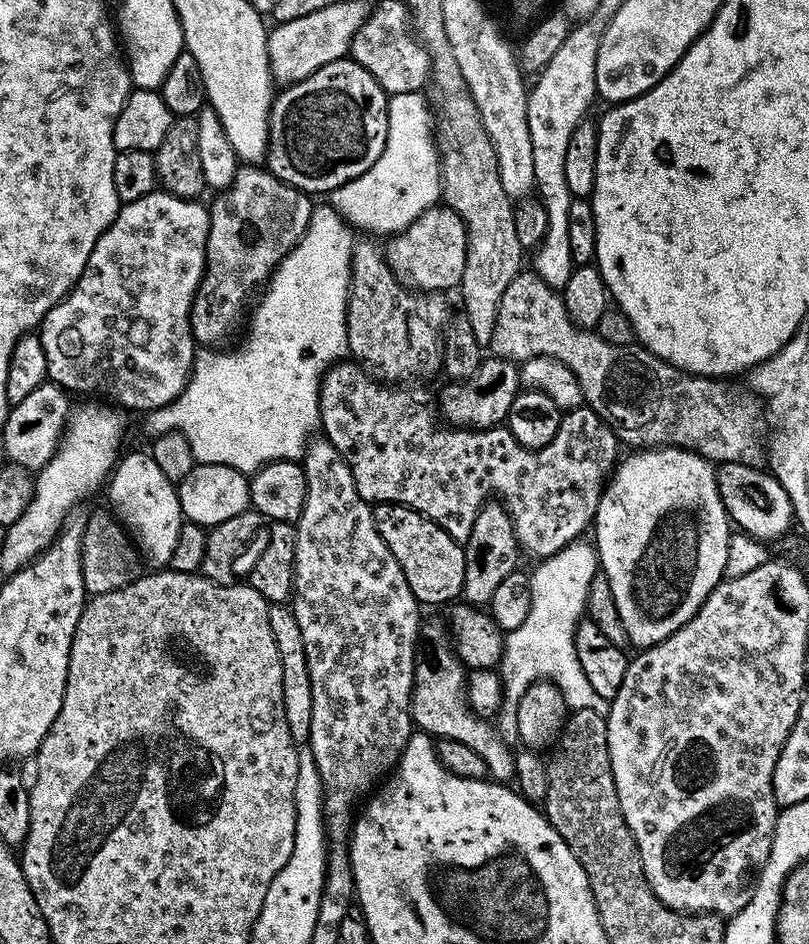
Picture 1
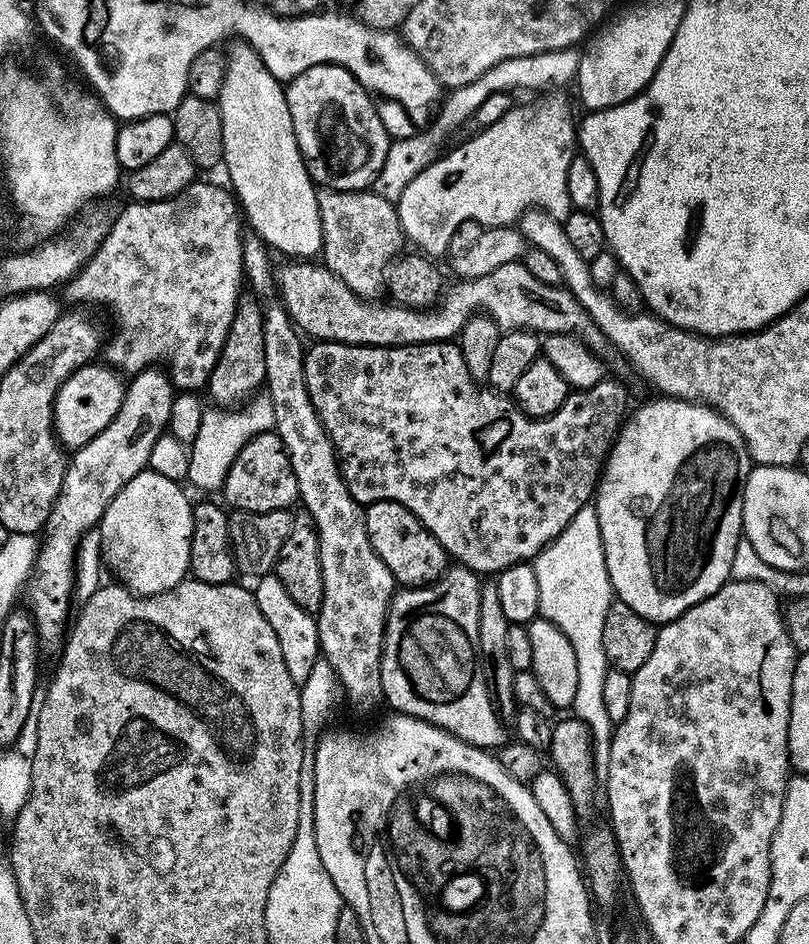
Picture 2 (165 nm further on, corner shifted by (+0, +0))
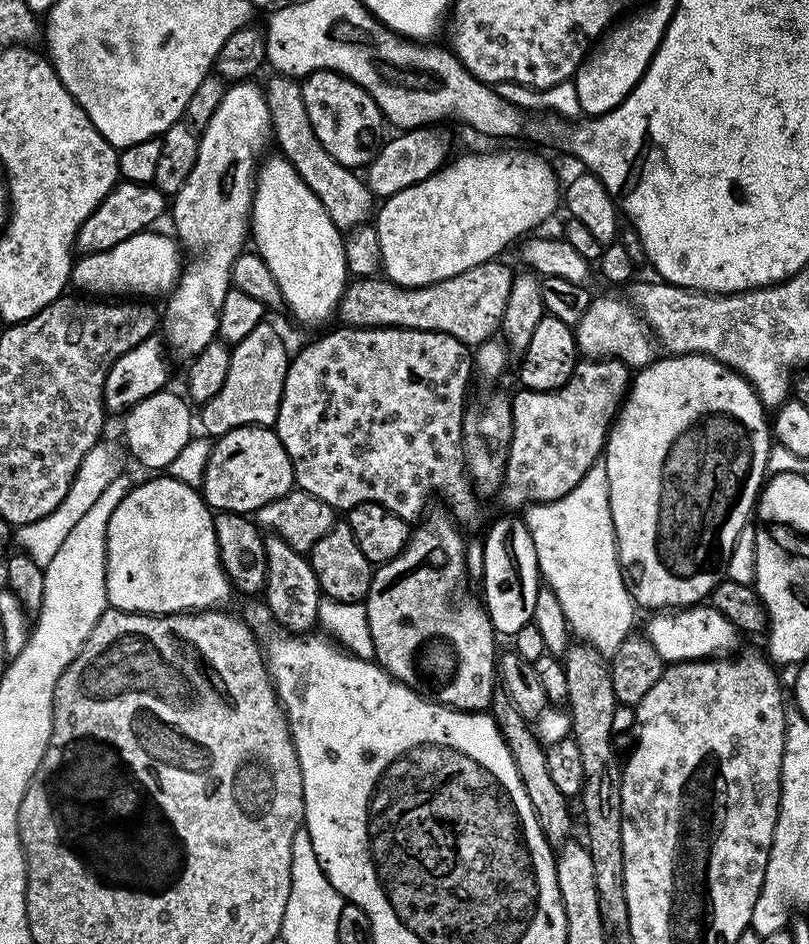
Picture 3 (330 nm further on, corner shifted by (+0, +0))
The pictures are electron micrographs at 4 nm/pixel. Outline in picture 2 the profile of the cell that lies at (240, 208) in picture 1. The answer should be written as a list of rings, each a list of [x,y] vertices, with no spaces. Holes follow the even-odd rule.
[[[252,298],[241,299],[234,314],[234,322],[230,322],[230,332],[226,334],[222,354],[218,358],[206,385],[206,393],[208,392],[209,396],[207,399],[209,401],[212,399],[216,403],[213,405],[239,405],[241,402],[247,401],[257,391],[257,389],[255,390],[256,387],[261,387],[264,384],[266,354],[262,342],[263,325],[263,312],[255,300]]]

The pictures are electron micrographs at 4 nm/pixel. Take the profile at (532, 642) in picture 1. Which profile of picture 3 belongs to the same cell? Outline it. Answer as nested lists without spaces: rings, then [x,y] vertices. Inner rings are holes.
[[[598,462],[584,475],[582,482],[557,500],[545,504],[533,504],[523,513],[524,524],[534,538],[534,550],[538,558],[540,575],[543,583],[558,594],[558,602],[562,602],[562,614],[566,614],[568,627],[576,632],[581,641],[593,646],[604,658],[611,656],[622,646],[627,636],[633,635],[632,623],[636,620],[638,605],[633,602],[624,582],[624,571],[620,568],[620,559],[616,549],[614,522],[610,514],[610,490],[603,463]]]

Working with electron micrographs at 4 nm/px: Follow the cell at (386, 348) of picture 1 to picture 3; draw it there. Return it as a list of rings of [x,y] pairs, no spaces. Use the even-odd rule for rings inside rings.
[[[272,74],[264,88],[264,97],[270,110],[272,136],[277,144],[279,155],[283,156],[298,170],[302,182],[314,190],[318,202],[326,206],[326,214],[341,230],[359,228],[374,216],[374,197],[368,185],[353,169],[339,164],[335,158],[318,142],[314,126],[310,126],[310,114],[306,114],[306,98],[302,98],[302,84],[299,79],[283,74]]]

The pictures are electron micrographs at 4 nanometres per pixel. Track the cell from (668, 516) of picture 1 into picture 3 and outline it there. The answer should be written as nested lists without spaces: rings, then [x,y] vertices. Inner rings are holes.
[[[668,354],[663,358],[665,360],[653,359],[647,368],[639,369],[635,373],[612,429],[608,431],[608,442],[602,453],[602,463],[610,490],[610,514],[614,522],[616,549],[620,568],[624,571],[624,582],[628,586],[628,593],[632,596],[633,602],[641,609],[652,608],[648,610],[675,610],[699,605],[707,601],[712,591],[725,579],[728,559],[734,550],[734,542],[738,542],[738,534],[742,534],[744,527],[753,519],[760,489],[766,483],[768,455],[774,443],[769,417],[764,417],[765,405],[761,404],[751,384],[740,373],[733,372],[732,369],[719,364],[716,360],[711,360],[709,356]]]

